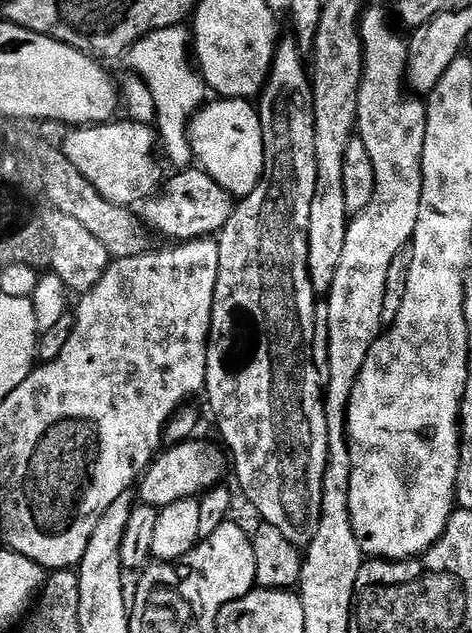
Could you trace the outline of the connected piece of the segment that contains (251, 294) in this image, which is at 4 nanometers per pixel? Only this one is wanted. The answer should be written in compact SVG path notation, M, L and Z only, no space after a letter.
M284 38L277 48L275 66L271 69L271 77L267 80L257 99L257 114L263 130L261 144L261 178L256 182L253 193L236 206L234 215L223 226L217 236L219 245L219 273L217 289L213 299L213 317L211 318L211 340L207 343L207 385L205 396L211 402L211 411L220 419L219 431L223 434L222 442L226 450L233 456L233 471L239 478L238 490L243 492L257 505L264 523L281 529L289 541L300 549L306 549L317 537L317 529L321 521L321 501L323 500L323 482L327 468L329 453L329 429L325 417L324 380L317 373L317 365L313 361L313 333L315 332L315 316L317 296L309 277L309 213L313 209L313 193L317 193L317 145L315 144L315 88L309 67L303 64L305 54L294 38Z

